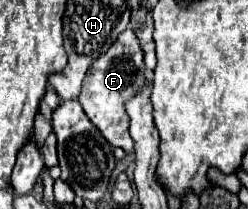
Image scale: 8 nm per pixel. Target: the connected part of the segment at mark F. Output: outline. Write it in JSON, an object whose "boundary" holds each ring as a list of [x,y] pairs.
{"boundary":[[[125,29],[119,33],[115,43],[91,63],[83,87],[79,93],[79,103],[89,117],[89,121],[103,133],[103,137],[113,147],[121,147],[125,153],[133,153],[133,139],[129,135],[129,115],[125,113],[125,101],[135,95],[135,91],[141,91],[145,81],[145,63],[143,63],[143,51],[139,47],[139,39],[131,29]]]}

